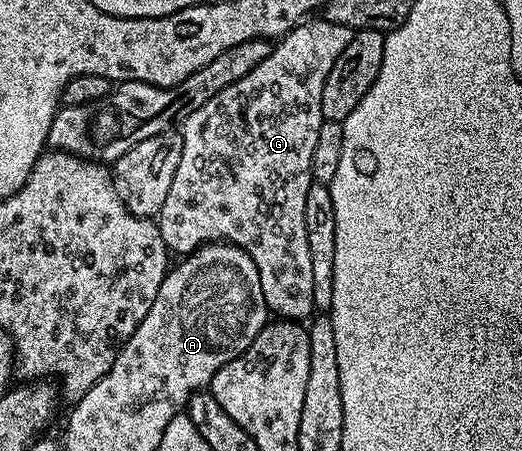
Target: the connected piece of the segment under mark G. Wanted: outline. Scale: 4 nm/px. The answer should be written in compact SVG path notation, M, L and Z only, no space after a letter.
M308 18L279 37L270 55L262 58L246 78L218 90L206 106L198 106L182 125L182 162L174 170L170 194L158 217L162 242L169 253L195 252L201 244L227 242L247 248L260 271L262 294L273 317L303 321L314 309L314 270L306 234L306 194L313 184L312 159L318 130L324 121L322 86L338 54L350 46L353 29L323 18Z

